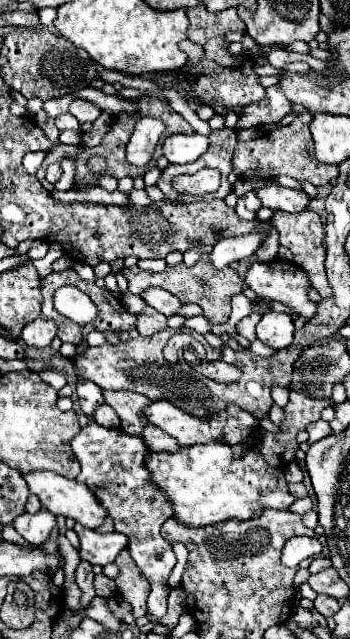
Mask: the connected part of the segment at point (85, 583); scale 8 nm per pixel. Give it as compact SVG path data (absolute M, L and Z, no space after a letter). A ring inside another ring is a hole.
M80 563L78 569L76 569L76 583L82 591L82 597L80 597L80 607L86 609L90 605L90 601L96 597L96 591L94 591L94 585L92 585L92 579L94 579L94 573L92 573L92 565L90 563Z

